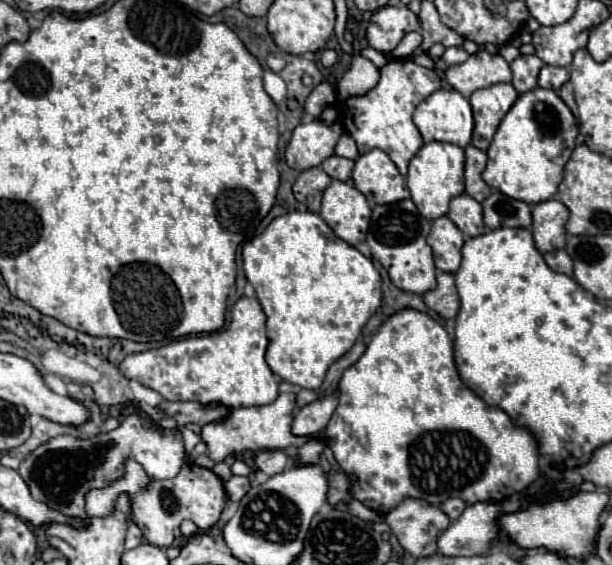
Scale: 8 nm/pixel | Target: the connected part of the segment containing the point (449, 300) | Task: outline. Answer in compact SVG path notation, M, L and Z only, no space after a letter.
M439 272L437 274L437 288L431 290L431 292L425 292L423 300L441 318L455 318L461 302L459 302L459 296L457 296L453 274Z

